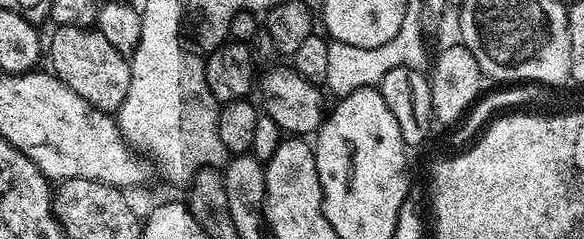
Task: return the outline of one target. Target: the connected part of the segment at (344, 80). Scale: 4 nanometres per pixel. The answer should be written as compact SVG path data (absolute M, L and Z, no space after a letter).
M415 16L408 19L401 31L387 44L382 44L379 48L358 48L349 46L345 42L331 40L329 43L329 74L325 85L326 91L332 92L332 97L338 98L348 96L353 90L358 88L369 88L377 86L389 74L389 70L398 68L422 69L423 63L428 63L429 52L423 49L423 36L420 32L421 24Z

